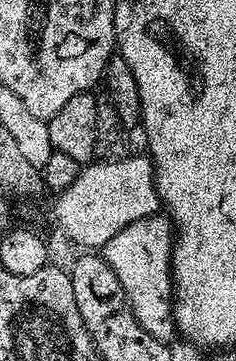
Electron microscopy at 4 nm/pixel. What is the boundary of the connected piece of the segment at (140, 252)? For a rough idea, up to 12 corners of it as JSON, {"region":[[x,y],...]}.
{"region":[[129,223],[101,255],[143,330],[166,342],[173,224]]}

